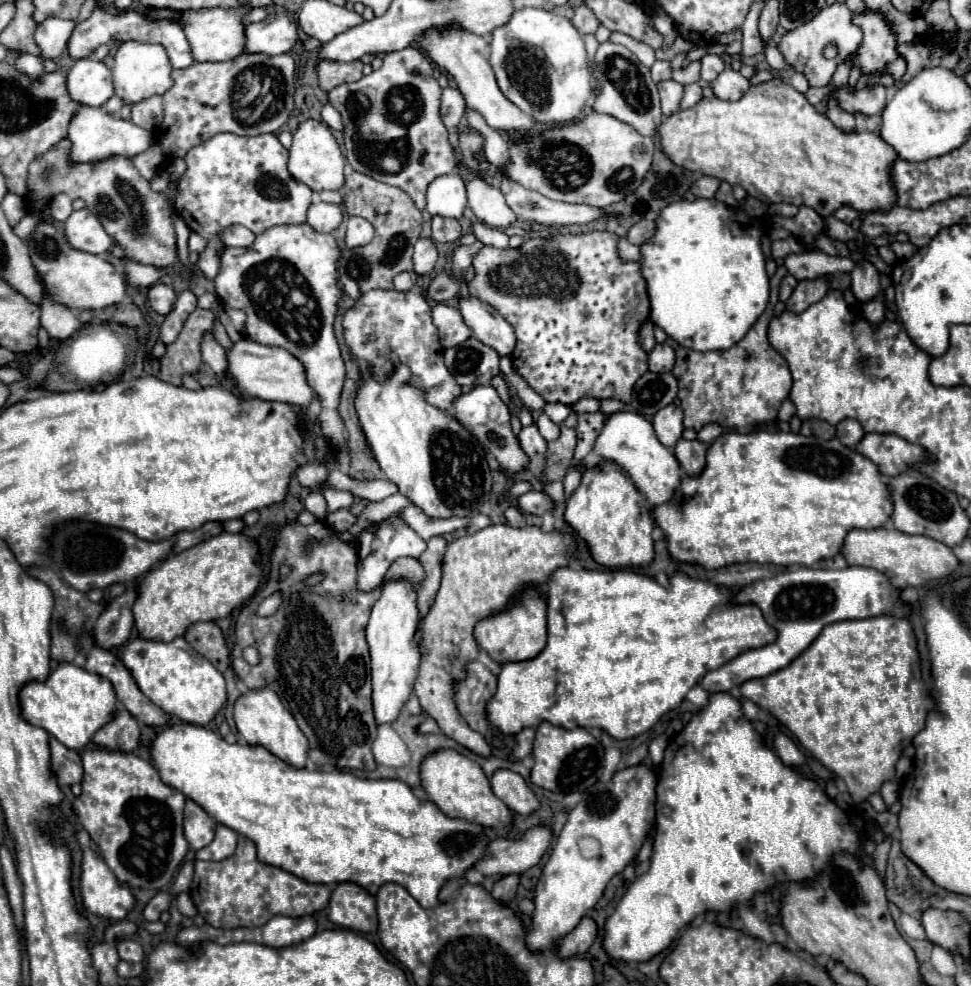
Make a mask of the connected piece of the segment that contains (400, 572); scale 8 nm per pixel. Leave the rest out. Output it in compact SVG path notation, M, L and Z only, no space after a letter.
M399 557L397 561L391 563L385 579L381 583L387 583L387 581L393 581L393 579L399 579L399 581L409 581L415 591L419 589L421 581L425 579L425 571L423 571L423 565L413 559L413 557Z

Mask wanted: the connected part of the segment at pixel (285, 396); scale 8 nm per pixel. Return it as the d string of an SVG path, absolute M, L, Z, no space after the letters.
M241 339L227 353L227 359L229 375L235 379L235 385L241 389L241 393L245 393L245 397L289 403L303 409L307 409L313 401L319 401L317 393L307 383L303 363L285 349L271 349L267 345L255 345L255 341Z

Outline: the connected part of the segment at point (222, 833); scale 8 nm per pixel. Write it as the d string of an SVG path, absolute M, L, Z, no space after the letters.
M219 825L213 843L203 847L203 849L199 849L197 851L197 859L203 859L203 861L223 861L223 859L227 859L227 857L231 857L235 853L237 839L239 839L239 835L233 829L229 829L225 825Z

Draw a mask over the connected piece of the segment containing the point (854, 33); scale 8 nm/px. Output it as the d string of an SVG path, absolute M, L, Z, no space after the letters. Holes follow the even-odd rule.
M833 3L831 7L825 7L823 11L819 11L813 17L813 21L809 21L807 25L801 25L799 29L785 33L779 41L779 51L785 55L785 61L795 71L799 71L807 77L811 87L825 87L831 81L837 67L849 55L853 55L861 43L863 43L863 31L861 31L861 27L857 27L853 23L853 11L845 3ZM827 45L835 45L835 49L837 49L837 55L833 59L827 59L823 55L823 49Z

